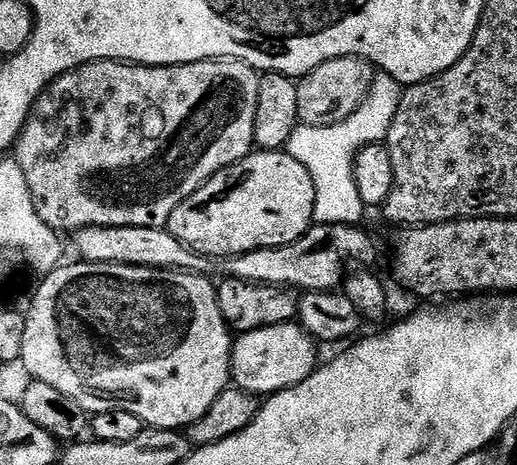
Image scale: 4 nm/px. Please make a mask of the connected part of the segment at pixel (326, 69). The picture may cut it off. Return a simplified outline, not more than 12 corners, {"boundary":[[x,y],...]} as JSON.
{"boundary":[[342,57],[297,82],[306,127],[346,121],[370,93],[374,68]]}

